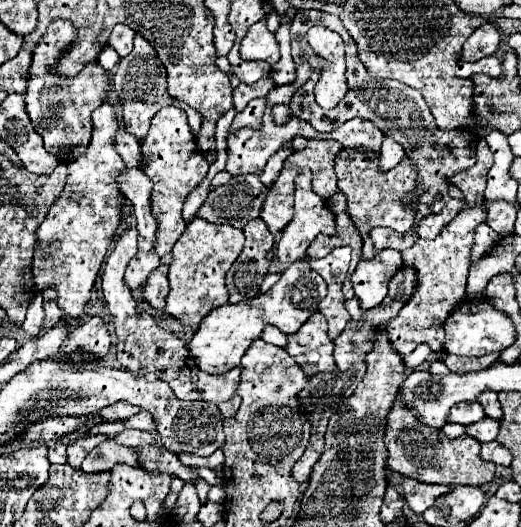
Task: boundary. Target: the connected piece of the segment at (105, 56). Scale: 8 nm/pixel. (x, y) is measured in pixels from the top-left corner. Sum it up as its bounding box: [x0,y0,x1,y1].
[98,46,120,72]

